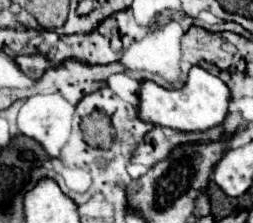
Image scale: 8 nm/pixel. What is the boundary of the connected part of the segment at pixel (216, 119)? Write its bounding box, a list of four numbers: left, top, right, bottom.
[138,66,230,132]

